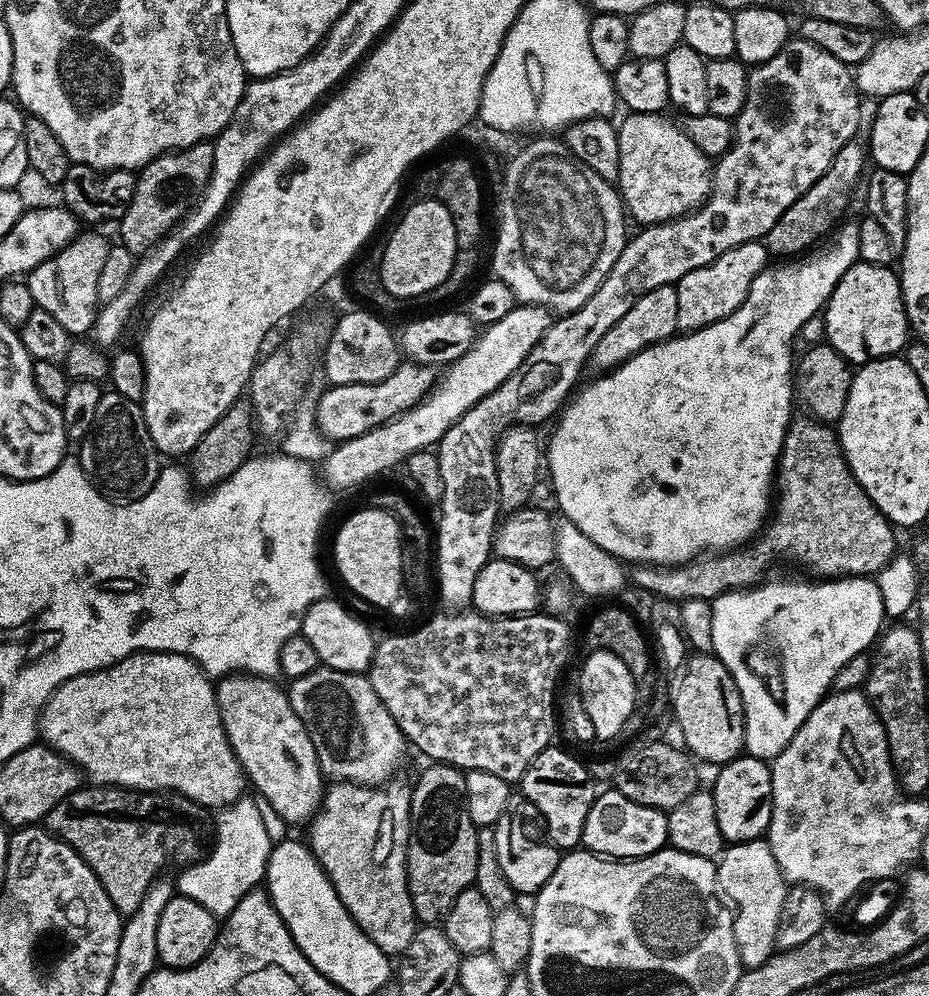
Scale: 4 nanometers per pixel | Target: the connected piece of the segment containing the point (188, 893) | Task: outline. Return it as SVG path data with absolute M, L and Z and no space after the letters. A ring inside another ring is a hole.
M243 796L217 811L216 844L212 852L185 867L179 880L176 880L179 895L198 902L217 918L228 916L241 898L257 887L267 875L269 854L274 841L269 838L266 826L263 825L263 809L255 799L252 801L249 798Z

